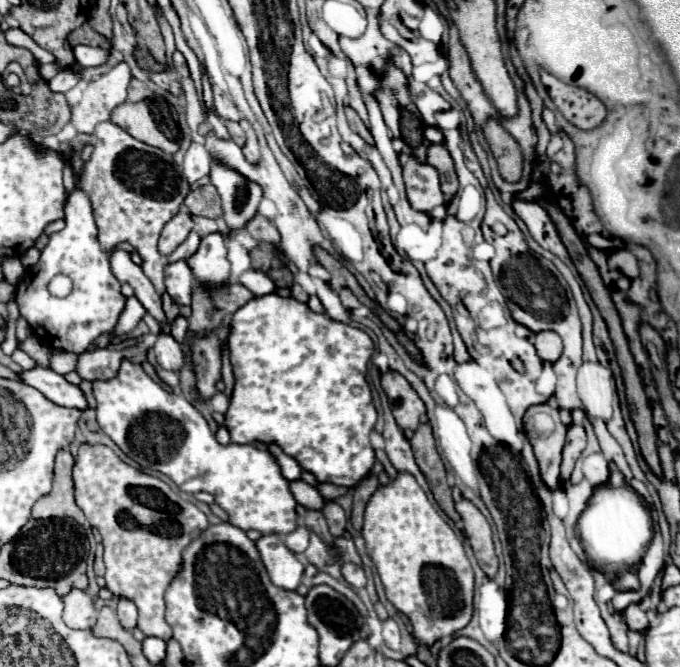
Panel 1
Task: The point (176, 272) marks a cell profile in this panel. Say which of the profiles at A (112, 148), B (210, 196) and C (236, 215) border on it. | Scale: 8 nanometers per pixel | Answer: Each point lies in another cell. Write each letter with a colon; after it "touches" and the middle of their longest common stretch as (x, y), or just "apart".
A: touches (164, 277)
B: apart
C: apart

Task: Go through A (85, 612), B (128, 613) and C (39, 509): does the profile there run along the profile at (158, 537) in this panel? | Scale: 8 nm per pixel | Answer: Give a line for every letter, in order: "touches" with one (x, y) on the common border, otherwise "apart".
A: apart
B: touches (135, 607)
C: touches (73, 493)

